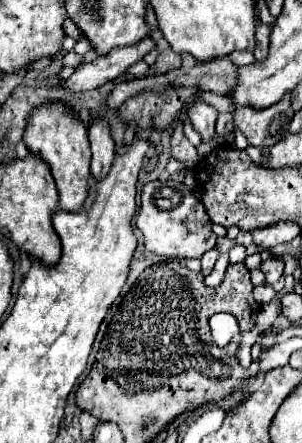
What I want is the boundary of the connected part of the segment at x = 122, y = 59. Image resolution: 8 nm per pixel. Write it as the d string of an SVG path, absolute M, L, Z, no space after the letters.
M143 37L139 43L131 47L115 47L115 51L97 57L93 63L79 65L77 71L67 81L63 81L63 85L69 87L73 93L97 89L123 75L129 65L141 61L153 47L155 41L151 37Z

